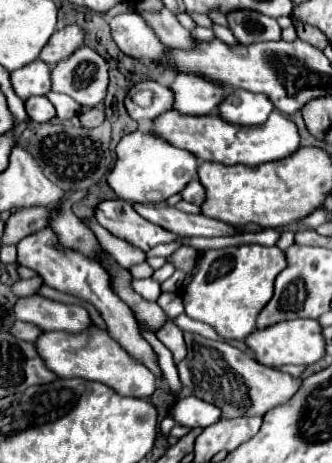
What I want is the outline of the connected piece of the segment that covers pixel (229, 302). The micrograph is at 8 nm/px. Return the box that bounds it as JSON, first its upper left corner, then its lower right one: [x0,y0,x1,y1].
[181,244,287,340]

